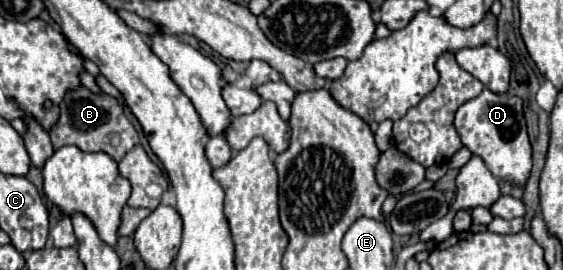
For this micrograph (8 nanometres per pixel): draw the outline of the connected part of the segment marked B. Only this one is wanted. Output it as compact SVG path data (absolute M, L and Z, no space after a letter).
M86 87L66 91L66 97L60 101L60 117L50 127L50 139L54 149L64 145L76 145L82 151L104 151L112 155L116 161L124 157L134 145L138 145L138 133L134 125L126 119L124 107L116 97L106 93L94 93Z

